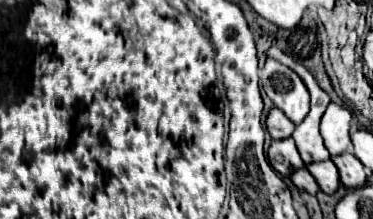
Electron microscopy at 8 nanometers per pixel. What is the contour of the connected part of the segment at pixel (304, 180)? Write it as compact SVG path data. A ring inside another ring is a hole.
M300 168L300 170L292 172L290 180L294 182L294 186L296 186L298 190L304 190L304 192L308 192L308 194L312 194L312 196L316 196L316 194L320 192L316 180L312 178L312 174L310 174L306 168Z

